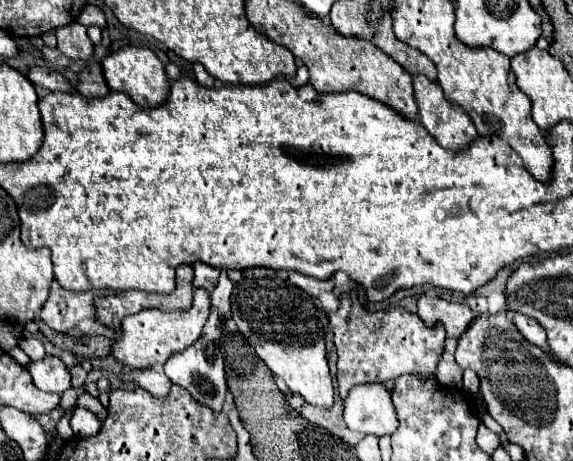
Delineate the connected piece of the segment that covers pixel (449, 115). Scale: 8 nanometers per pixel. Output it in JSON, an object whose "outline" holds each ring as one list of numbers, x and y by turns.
{"outline":[[414,75,414,97,418,103,418,117,424,129,444,147,450,151,462,151,468,147,470,141,478,137,474,123,470,123,468,115,456,105,452,105,444,95,438,83,430,83,430,79,422,79,422,75]]}

